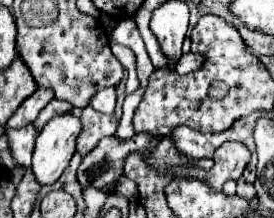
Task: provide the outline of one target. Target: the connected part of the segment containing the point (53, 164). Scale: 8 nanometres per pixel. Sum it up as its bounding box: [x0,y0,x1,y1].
[32,114,80,186]

